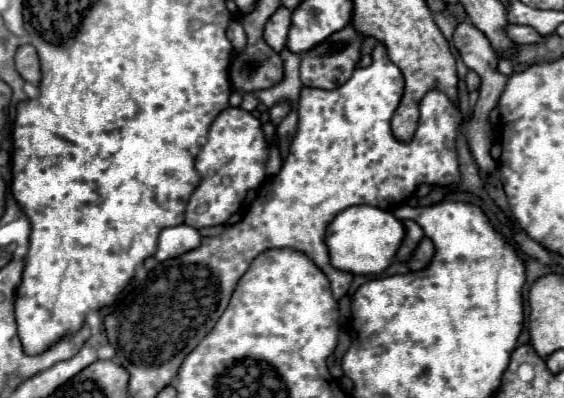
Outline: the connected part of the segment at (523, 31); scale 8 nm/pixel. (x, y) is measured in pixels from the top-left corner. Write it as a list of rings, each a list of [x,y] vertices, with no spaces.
[[[508,26],[508,34],[516,44],[540,44],[546,36],[540,36],[534,28],[530,26]]]

